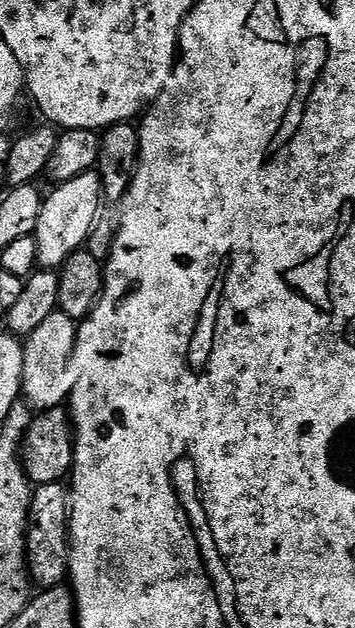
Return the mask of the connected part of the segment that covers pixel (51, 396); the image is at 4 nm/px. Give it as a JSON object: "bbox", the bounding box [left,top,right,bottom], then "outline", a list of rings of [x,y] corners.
{"bbox":[22,311,77,409],"outline":[[[56,311],[25,341],[22,350],[24,354],[22,396],[31,409],[60,408],[69,401],[72,387],[72,357],[77,337],[76,321]]]}

